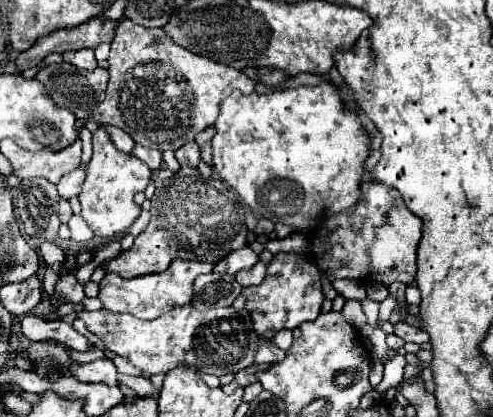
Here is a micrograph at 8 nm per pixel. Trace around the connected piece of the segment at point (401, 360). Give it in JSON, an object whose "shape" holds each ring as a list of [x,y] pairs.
{"shape":[[[396,354],[392,360],[388,360],[384,364],[384,378],[382,382],[376,386],[378,392],[386,392],[394,386],[398,386],[402,382],[402,374],[404,374],[404,366],[406,366],[406,358],[402,354]]]}

